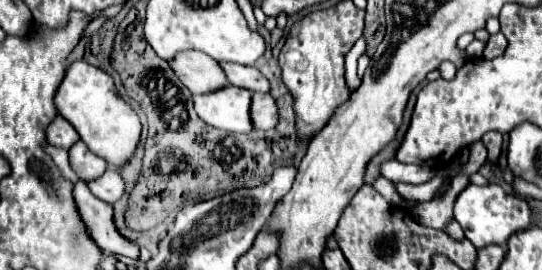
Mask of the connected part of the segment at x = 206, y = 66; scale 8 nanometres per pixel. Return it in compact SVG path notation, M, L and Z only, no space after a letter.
M185 50L177 54L177 58L171 58L167 62L175 76L181 80L181 84L187 86L193 94L213 92L227 84L221 66L213 58L197 50Z

